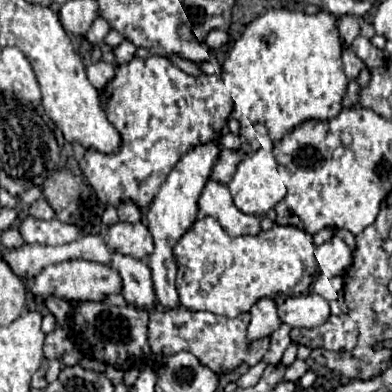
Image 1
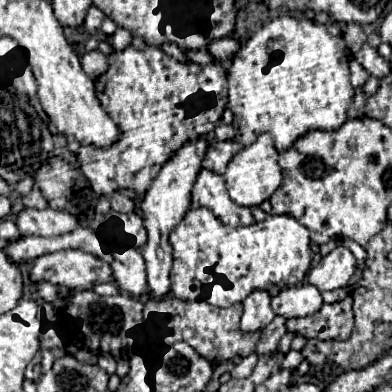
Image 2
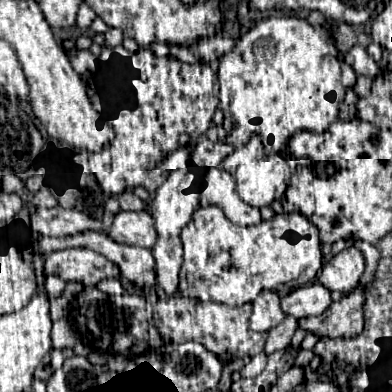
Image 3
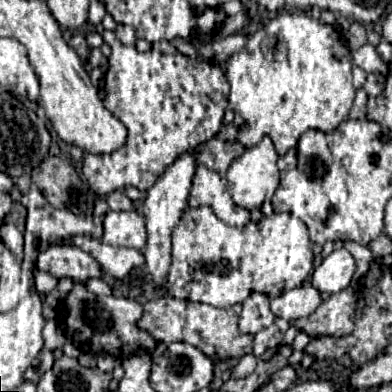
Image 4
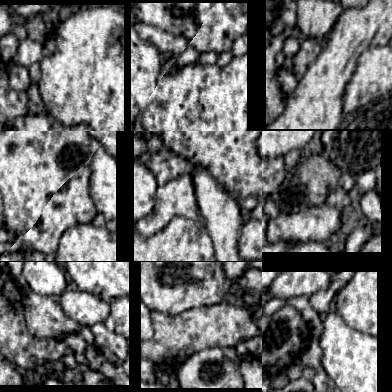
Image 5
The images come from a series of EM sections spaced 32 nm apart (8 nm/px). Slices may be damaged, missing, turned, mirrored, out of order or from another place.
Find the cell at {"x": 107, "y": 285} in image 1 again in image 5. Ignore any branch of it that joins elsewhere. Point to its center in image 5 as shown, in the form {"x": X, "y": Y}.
{"x": 302, "y": 279}

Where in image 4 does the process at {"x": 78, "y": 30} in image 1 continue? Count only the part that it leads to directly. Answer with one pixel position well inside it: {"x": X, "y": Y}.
{"x": 71, "y": 9}

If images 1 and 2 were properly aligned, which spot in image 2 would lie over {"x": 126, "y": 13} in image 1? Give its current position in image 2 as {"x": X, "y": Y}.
{"x": 120, "y": 3}

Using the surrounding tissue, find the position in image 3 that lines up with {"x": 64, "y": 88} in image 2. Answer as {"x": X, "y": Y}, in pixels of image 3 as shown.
{"x": 54, "y": 89}

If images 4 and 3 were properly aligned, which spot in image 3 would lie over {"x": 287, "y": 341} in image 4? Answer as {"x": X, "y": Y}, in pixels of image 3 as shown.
{"x": 297, "y": 340}

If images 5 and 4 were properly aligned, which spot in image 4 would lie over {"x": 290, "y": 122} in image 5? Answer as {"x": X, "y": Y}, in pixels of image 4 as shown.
{"x": 95, "y": 114}

